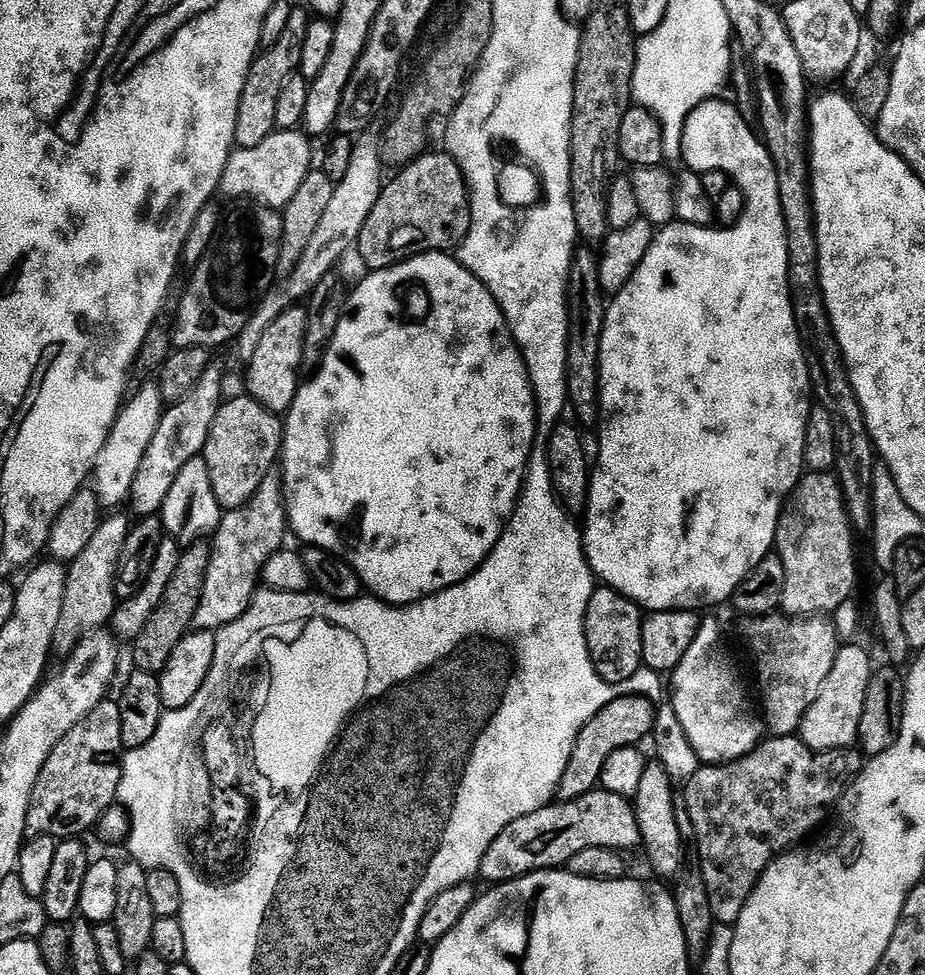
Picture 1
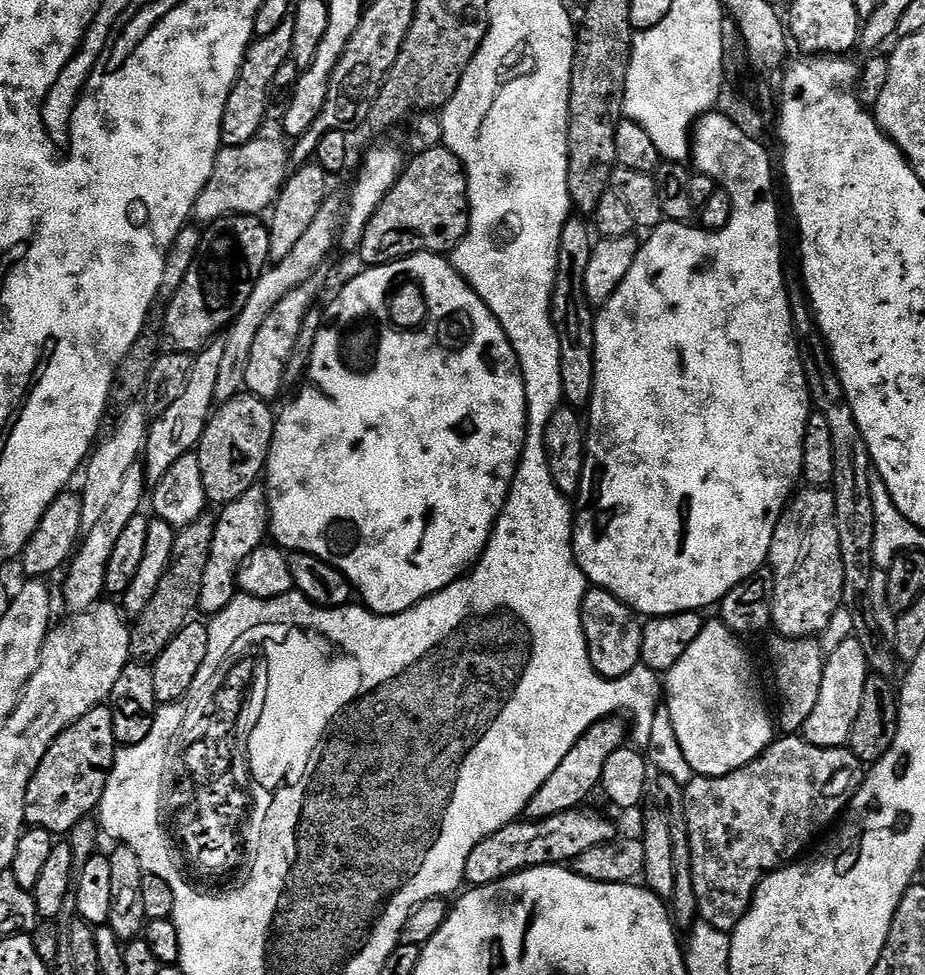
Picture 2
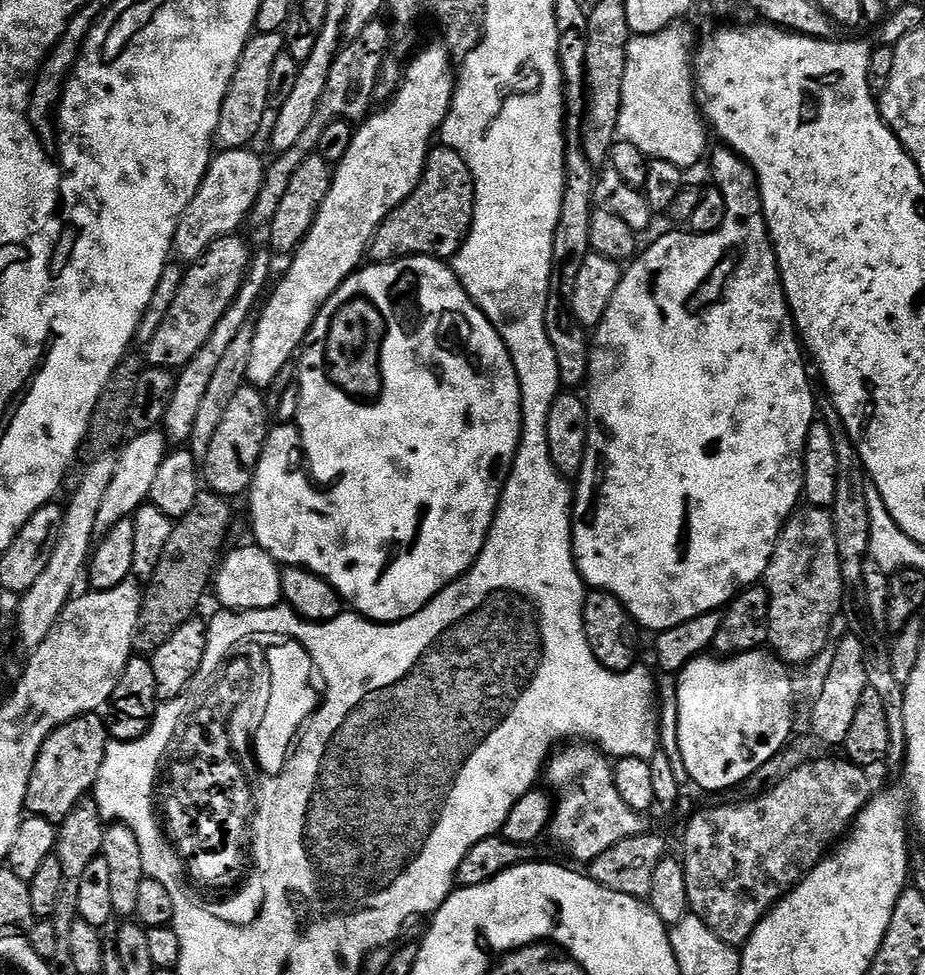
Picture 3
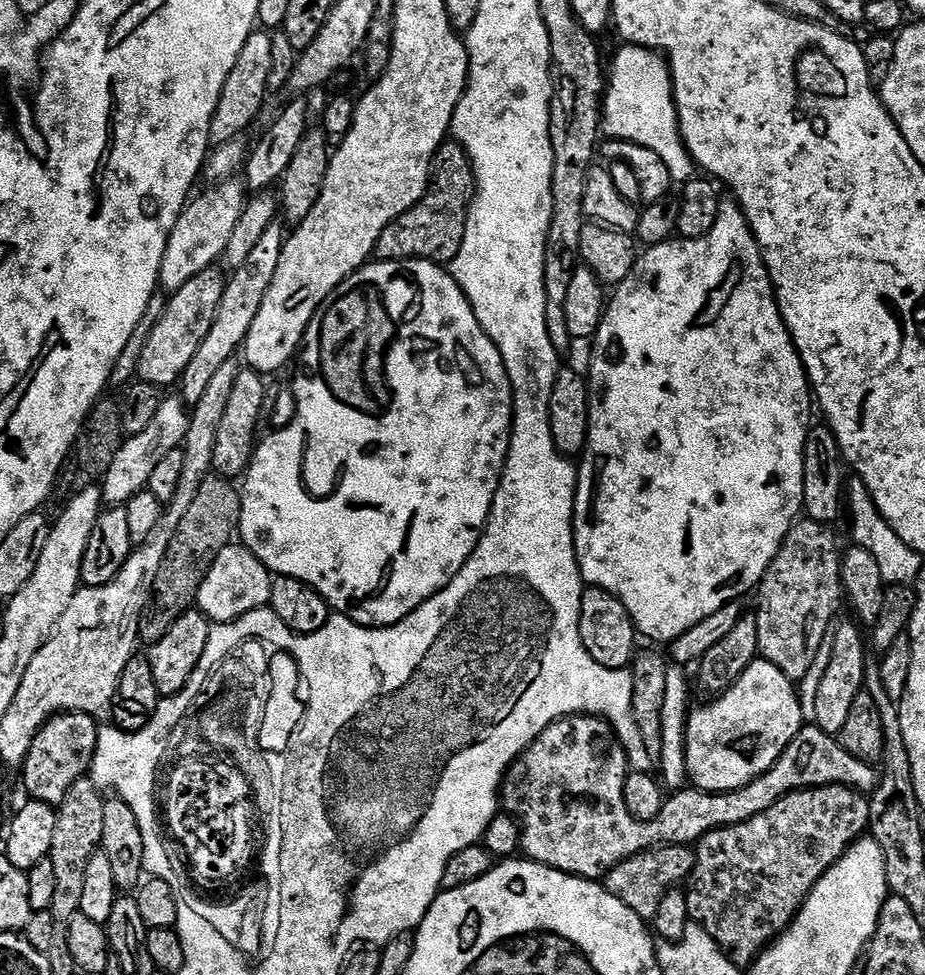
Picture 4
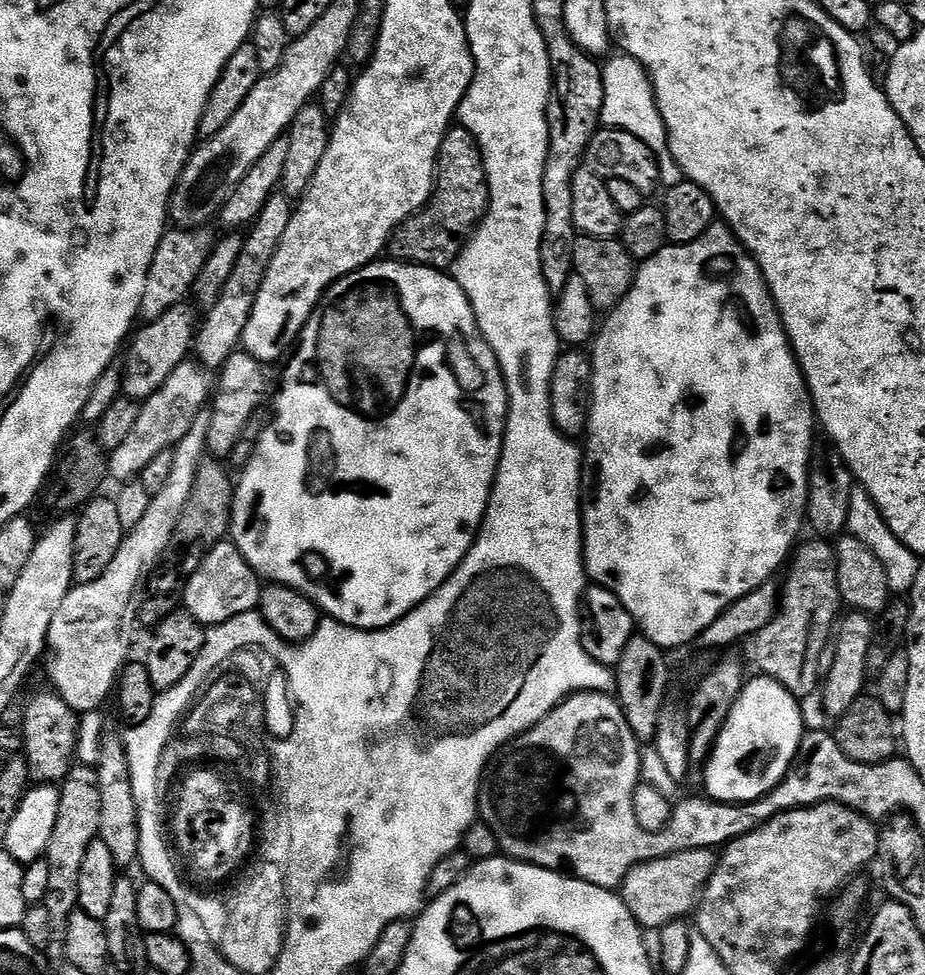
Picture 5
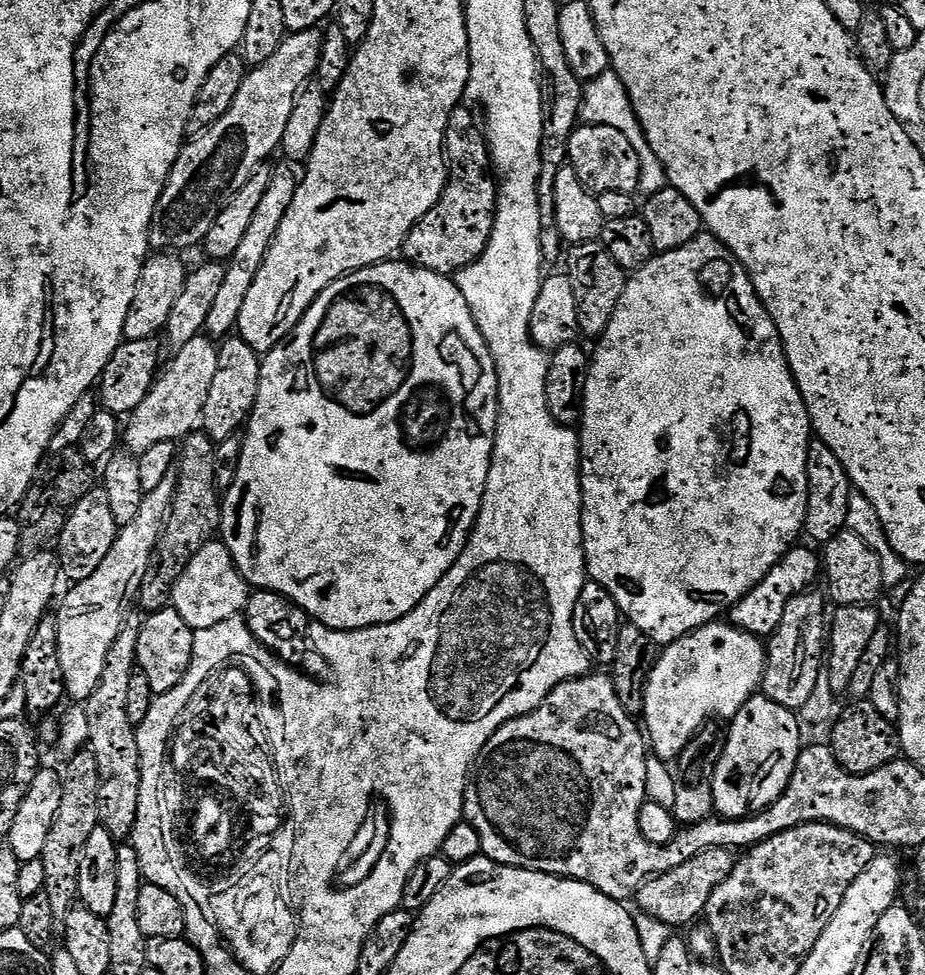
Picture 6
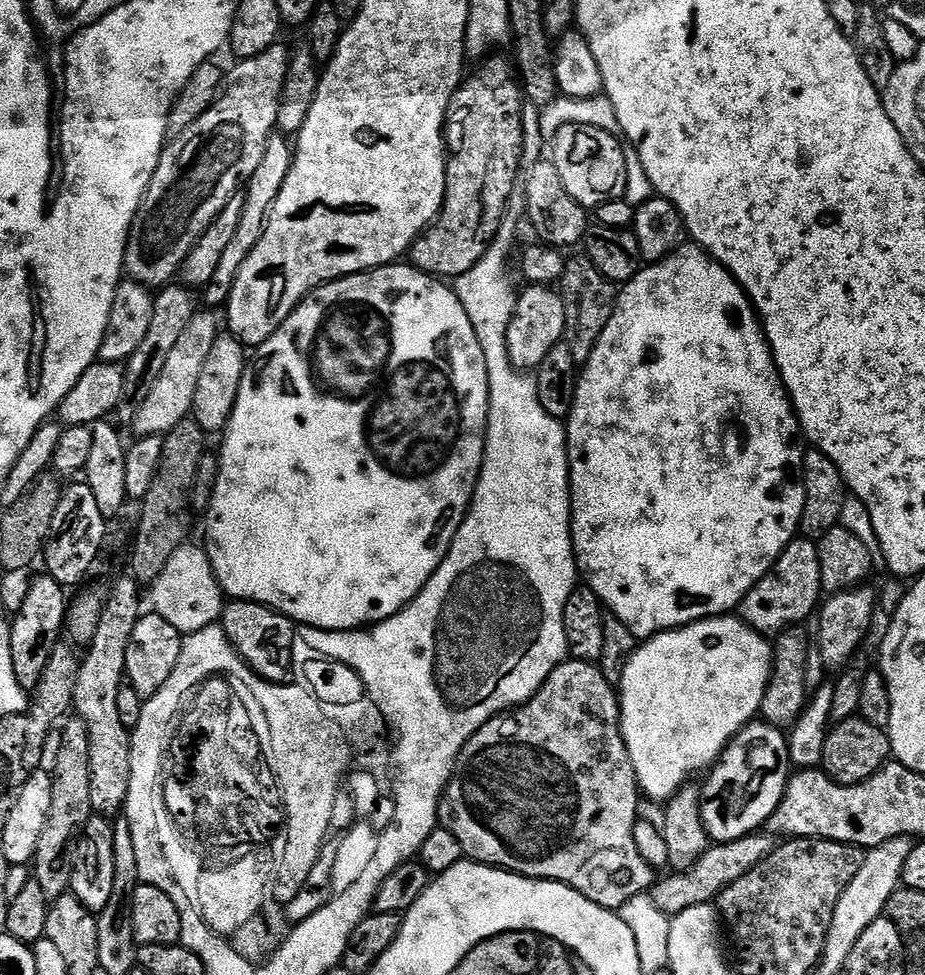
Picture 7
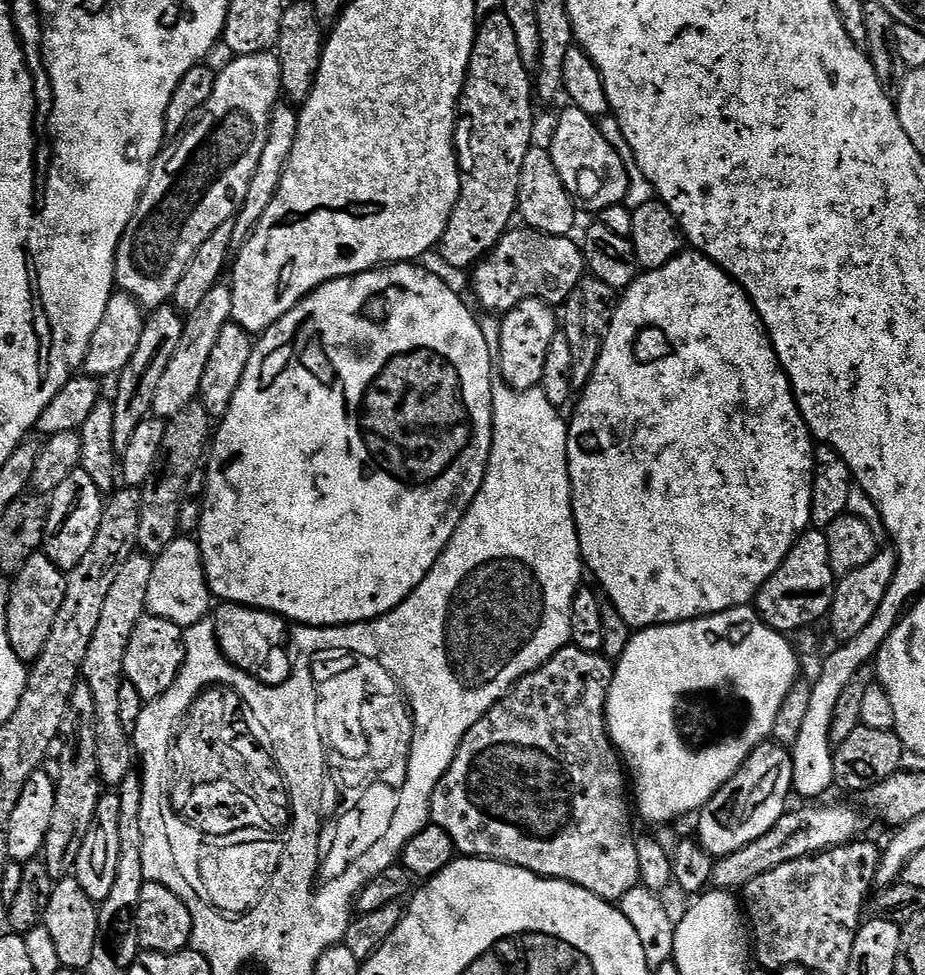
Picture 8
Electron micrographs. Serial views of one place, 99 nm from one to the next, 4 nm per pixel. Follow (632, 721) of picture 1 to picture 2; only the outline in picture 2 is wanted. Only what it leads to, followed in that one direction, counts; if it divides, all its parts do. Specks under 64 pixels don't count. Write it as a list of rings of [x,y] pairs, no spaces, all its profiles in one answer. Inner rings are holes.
[[[623,719],[599,720],[574,744],[574,750],[570,750],[570,754],[566,754],[566,758],[562,758],[558,770],[554,770],[554,774],[550,774],[550,778],[546,778],[546,782],[542,782],[538,794],[534,794],[534,798],[530,798],[526,813],[527,819],[545,820],[554,818],[554,814],[566,814],[570,810],[581,807],[585,803],[583,800],[592,791],[600,788],[602,766],[606,766],[606,758],[610,758],[610,754],[614,754],[614,750],[625,747],[627,740],[624,739],[627,736],[629,739],[630,736],[629,725],[627,723],[624,725],[620,720]]]

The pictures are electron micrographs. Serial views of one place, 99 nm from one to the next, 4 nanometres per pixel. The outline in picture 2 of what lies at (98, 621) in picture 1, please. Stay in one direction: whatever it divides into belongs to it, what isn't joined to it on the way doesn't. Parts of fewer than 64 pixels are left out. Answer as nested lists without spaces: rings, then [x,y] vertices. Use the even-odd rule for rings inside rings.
[[[137,466],[126,470],[126,478],[122,481],[122,486],[114,494],[107,505],[106,510],[90,526],[79,541],[70,563],[67,565],[68,577],[64,580],[64,604],[69,609],[69,613],[75,614],[85,612],[101,603],[104,591],[104,575],[106,566],[110,564],[110,554],[114,554],[114,546],[118,546],[118,538],[122,530],[126,530],[126,522],[134,518],[140,511],[140,503],[146,500],[146,477],[143,467]]]

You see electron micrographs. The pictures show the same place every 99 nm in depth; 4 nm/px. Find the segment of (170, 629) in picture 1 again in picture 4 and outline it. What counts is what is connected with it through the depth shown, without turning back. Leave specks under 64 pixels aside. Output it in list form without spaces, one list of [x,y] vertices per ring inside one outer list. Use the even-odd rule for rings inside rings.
[[[209,474],[198,489],[194,502],[190,502],[186,509],[182,522],[178,522],[178,530],[174,530],[174,538],[170,538],[170,546],[166,546],[158,578],[152,587],[150,607],[140,617],[139,639],[143,643],[145,640],[145,645],[157,644],[173,622],[196,604],[196,595],[214,558],[233,543],[240,522],[241,489],[232,484],[235,483],[231,479]]]

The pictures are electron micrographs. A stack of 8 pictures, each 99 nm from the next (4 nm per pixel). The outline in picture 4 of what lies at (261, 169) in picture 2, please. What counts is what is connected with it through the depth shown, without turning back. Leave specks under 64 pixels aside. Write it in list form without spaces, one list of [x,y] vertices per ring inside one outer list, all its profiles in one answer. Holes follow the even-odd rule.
[[[229,178],[208,187],[212,188],[206,189],[201,196],[193,195],[189,199],[180,212],[178,222],[174,222],[160,267],[159,287],[165,293],[176,292],[186,286],[194,274],[202,274],[202,270],[213,267],[223,257],[234,226],[238,226],[238,218],[246,203],[245,185],[239,179]]]

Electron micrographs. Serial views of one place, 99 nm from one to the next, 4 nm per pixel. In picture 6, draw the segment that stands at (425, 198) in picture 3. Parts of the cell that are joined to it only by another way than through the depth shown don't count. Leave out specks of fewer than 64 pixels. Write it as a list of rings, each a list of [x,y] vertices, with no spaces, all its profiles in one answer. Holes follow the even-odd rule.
[[[449,127],[444,133],[444,155],[448,171],[447,183],[438,202],[408,231],[402,256],[407,263],[415,264],[417,268],[451,277],[461,268],[472,264],[484,252],[492,232],[498,184],[490,171],[490,157],[482,143],[479,127]]]

